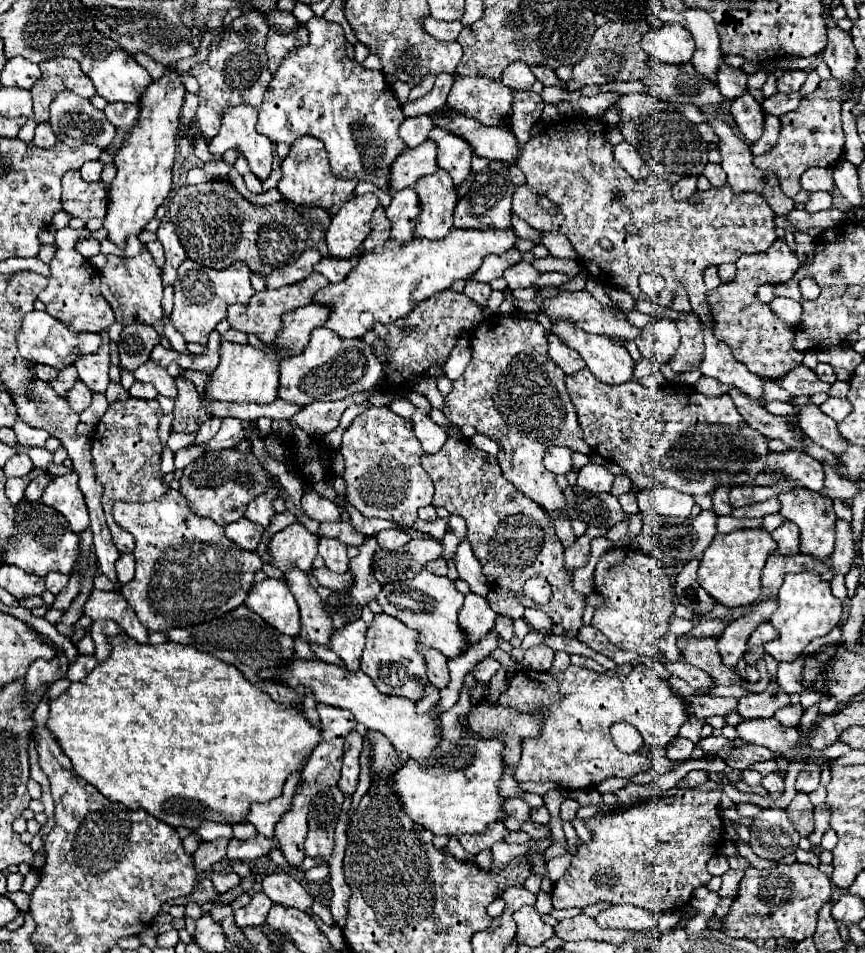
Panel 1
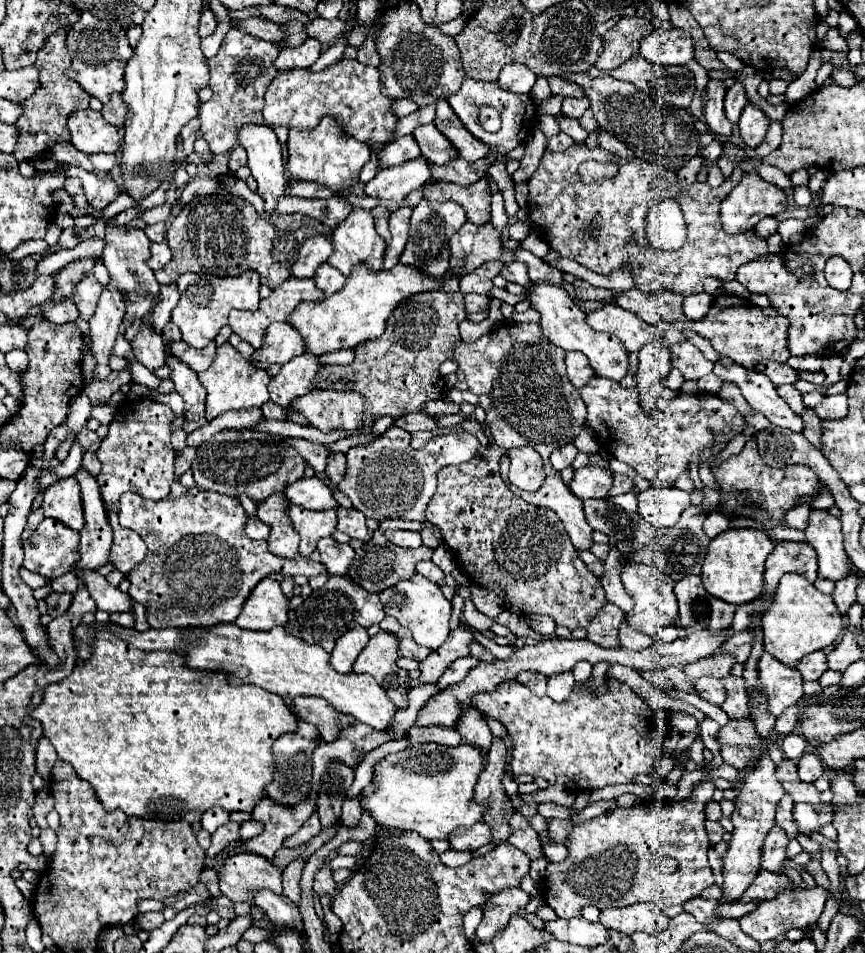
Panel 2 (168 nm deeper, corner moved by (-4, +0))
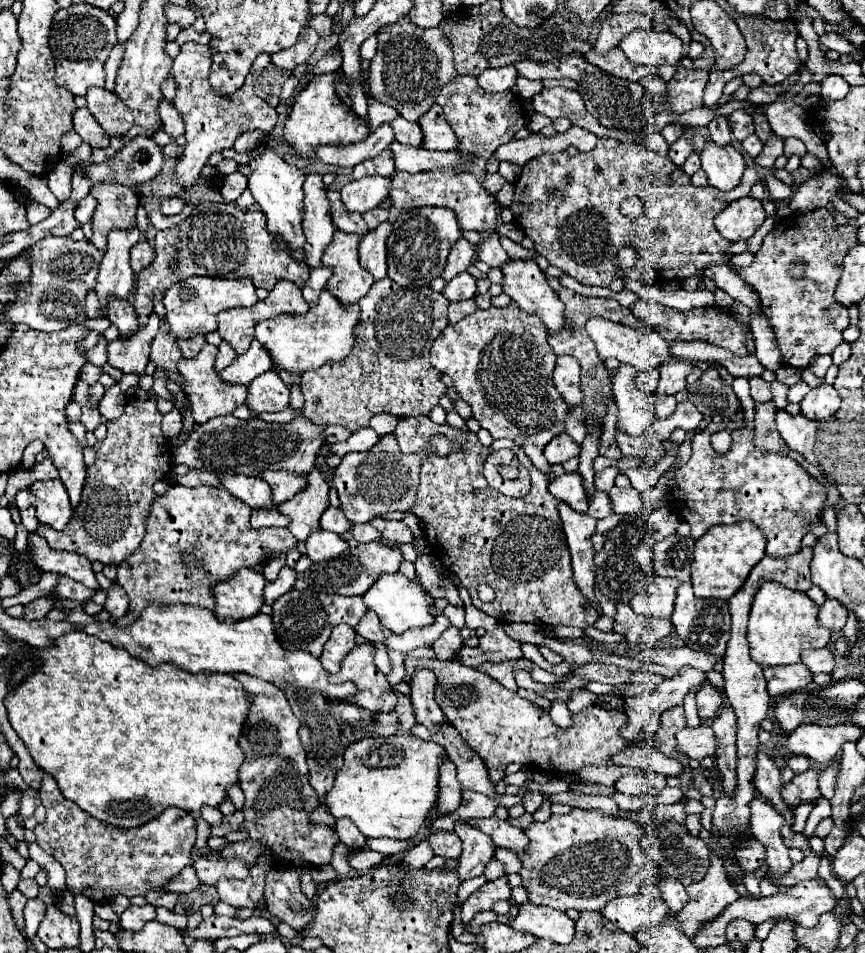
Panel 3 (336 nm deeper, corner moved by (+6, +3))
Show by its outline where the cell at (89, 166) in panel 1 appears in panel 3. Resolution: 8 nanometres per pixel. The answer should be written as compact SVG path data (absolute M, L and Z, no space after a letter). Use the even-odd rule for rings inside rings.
M90 195L78 203L78 207L76 207L76 211L74 211L74 217L76 217L76 221L78 221L80 227L92 219L94 207L96 207L96 199L90 197Z

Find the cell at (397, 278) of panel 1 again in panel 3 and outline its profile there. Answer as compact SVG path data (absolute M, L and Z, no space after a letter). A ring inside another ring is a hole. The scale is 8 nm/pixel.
M328 289L322 291L318 307L310 309L306 315L278 315L274 319L260 321L254 329L254 339L268 349L272 357L274 371L288 371L288 373L304 373L322 367L324 363L344 359L352 345L354 345L354 327L360 321L360 307L342 305Z

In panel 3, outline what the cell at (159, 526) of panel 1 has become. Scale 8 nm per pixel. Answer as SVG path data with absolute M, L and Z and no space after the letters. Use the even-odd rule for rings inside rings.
M172 485L168 487L168 493L164 497L156 497L152 505L152 513L146 521L146 537L132 553L118 565L118 577L116 581L124 587L124 591L130 597L130 615L124 615L118 619L118 625L130 625L142 609L150 601L162 601L164 605L170 603L192 603L200 605L206 609L214 609L214 599L212 599L212 587L218 581L224 581L226 577L234 575L240 567L256 567L266 561L266 551L280 553L296 547L296 539L288 529L252 529L250 527L250 513L248 505L244 501L232 497L226 489L222 487L182 487L182 485Z

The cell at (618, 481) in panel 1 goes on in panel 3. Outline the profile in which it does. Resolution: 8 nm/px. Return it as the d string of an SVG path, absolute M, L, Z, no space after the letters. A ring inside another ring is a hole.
M608 467L608 469L600 471L600 473L596 473L596 475L594 475L594 487L596 487L598 491L612 489L612 487L614 487L614 479L616 479L618 473L620 473L618 467Z

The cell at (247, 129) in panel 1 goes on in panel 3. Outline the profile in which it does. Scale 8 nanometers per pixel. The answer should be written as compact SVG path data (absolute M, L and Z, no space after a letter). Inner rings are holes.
M254 147L260 155L250 161L252 175L248 177L248 187L268 217L268 231L282 235L286 249L296 261L306 261L304 257L304 231L302 231L302 215L304 215L304 171L288 165L280 159L270 147Z

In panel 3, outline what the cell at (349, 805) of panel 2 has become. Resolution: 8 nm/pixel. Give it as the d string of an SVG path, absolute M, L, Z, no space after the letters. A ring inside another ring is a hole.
M338 819L336 833L338 833L340 841L350 849L360 849L366 843L366 837L356 829L356 825L350 819Z

